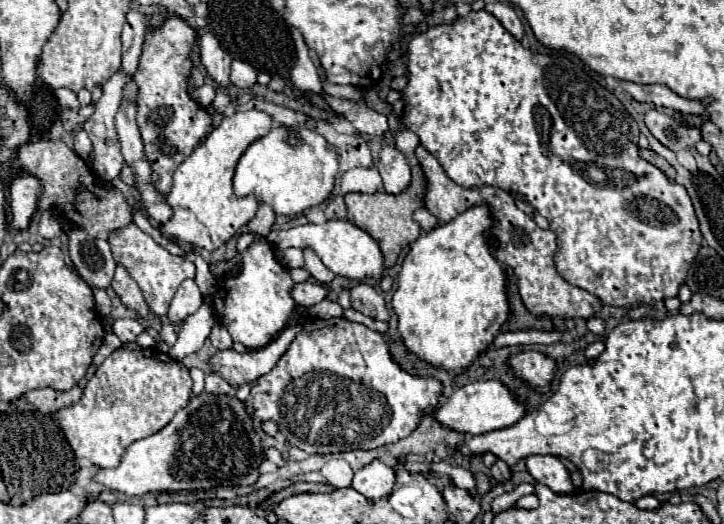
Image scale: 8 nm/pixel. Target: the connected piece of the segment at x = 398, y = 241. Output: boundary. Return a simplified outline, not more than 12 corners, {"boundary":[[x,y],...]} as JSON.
{"boundary":[[402,130],[396,146],[410,186],[344,196],[348,220],[380,244],[386,268],[420,236],[412,212],[424,206],[420,138]]}

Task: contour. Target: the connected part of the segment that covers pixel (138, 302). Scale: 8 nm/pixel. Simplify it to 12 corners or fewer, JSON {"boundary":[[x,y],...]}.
{"boundary":[[116,264],[112,288],[128,308],[146,320],[146,306],[138,284],[122,264]]}

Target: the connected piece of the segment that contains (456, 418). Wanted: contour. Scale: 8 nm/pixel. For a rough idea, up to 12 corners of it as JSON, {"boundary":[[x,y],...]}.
{"boundary":[[470,382],[432,412],[476,436],[508,428],[524,408],[502,382]]}

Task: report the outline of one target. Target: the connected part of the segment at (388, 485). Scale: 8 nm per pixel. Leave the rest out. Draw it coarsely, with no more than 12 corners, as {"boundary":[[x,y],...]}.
{"boundary":[[380,460],[354,474],[352,488],[370,500],[390,496],[396,482],[392,466]]}

